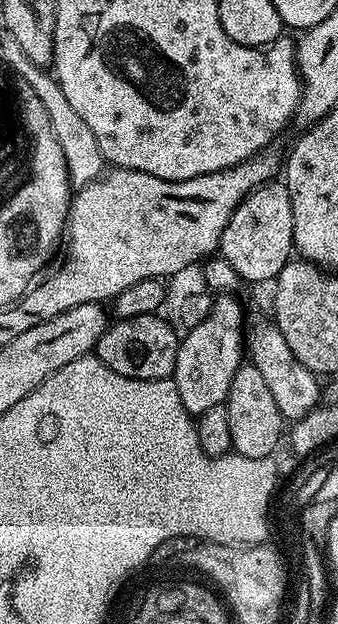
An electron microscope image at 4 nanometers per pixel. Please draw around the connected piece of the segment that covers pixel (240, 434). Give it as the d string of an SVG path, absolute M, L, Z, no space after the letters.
M244 363L233 374L233 382L229 386L229 394L225 401L229 414L229 434L232 449L244 460L265 458L274 453L279 439L285 436L285 419L273 402L272 391L264 381L263 375L253 363Z

